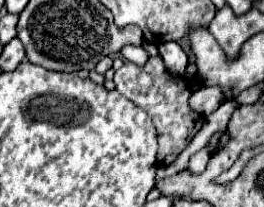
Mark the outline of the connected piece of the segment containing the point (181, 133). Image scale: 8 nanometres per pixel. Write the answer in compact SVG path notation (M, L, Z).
M160 55L150 57L146 61L146 65L134 65L134 63L124 63L116 75L114 75L114 83L116 83L116 91L122 93L124 97L128 97L130 101L134 101L136 105L140 105L154 121L156 131L158 131L158 163L168 165L176 159L176 155L190 143L190 135L192 131L198 133L198 127L202 127L204 117L194 113L188 107L188 97L190 97L190 85L186 79L180 77L180 83L174 75L170 75L164 67L164 61Z

